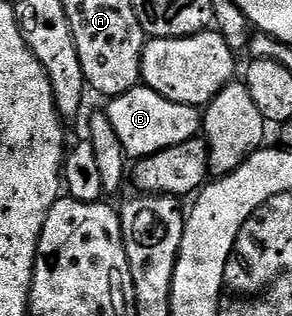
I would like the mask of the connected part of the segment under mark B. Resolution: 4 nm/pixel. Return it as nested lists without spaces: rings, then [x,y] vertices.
[[[144,84],[109,99],[105,105],[104,112],[112,122],[112,129],[116,131],[116,137],[120,139],[127,159],[130,160],[147,158],[156,152],[164,152],[164,148],[184,144],[199,137],[203,129],[203,115],[199,107],[176,104]]]

